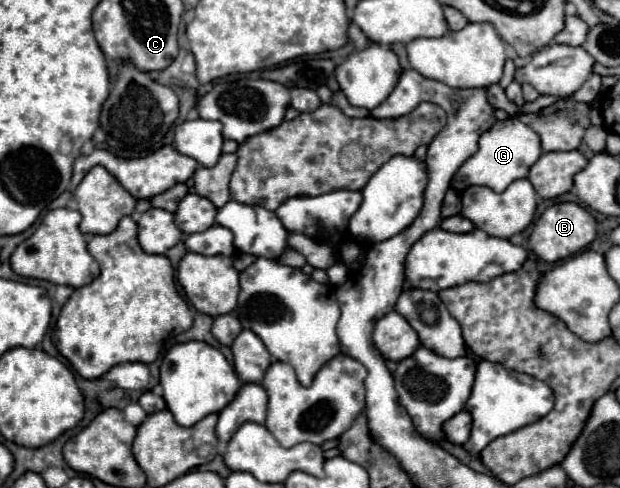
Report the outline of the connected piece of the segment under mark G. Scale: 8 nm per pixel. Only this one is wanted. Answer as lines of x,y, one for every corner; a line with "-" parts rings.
518,117
496,121
486,133
482,133
478,151
456,171
452,179
452,189
464,191
470,185
484,185
500,193
512,181
526,177
526,173
530,171
530,165
534,165
534,161
538,161
540,155
542,155
540,137
538,133
534,133
534,129
524,125

